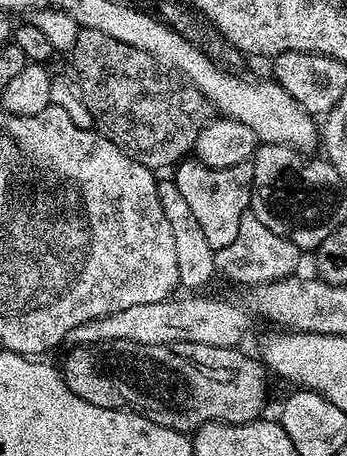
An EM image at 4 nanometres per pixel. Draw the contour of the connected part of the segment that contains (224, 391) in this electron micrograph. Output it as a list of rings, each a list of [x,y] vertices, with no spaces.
[[[98,342],[84,346],[73,346],[70,351],[70,354],[65,358],[65,370],[63,366],[65,386],[71,388],[71,392],[75,392],[75,396],[79,396],[99,408],[139,412],[144,418],[150,418],[155,424],[159,424],[163,428],[178,430],[181,434],[195,432],[208,422],[230,422],[242,426],[245,422],[255,422],[262,417],[261,409],[265,406],[265,374],[267,375],[267,370],[256,357],[253,359],[248,358],[245,354],[240,354],[242,352],[240,349],[231,346],[212,346],[211,344],[187,344],[186,342],[170,346],[148,346],[134,342]]]

